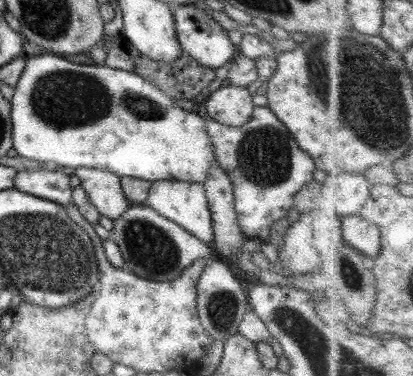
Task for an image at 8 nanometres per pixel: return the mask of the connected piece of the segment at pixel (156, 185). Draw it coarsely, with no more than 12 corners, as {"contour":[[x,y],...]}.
{"contour":[[150,183],[146,206],[212,246],[204,186]]}

